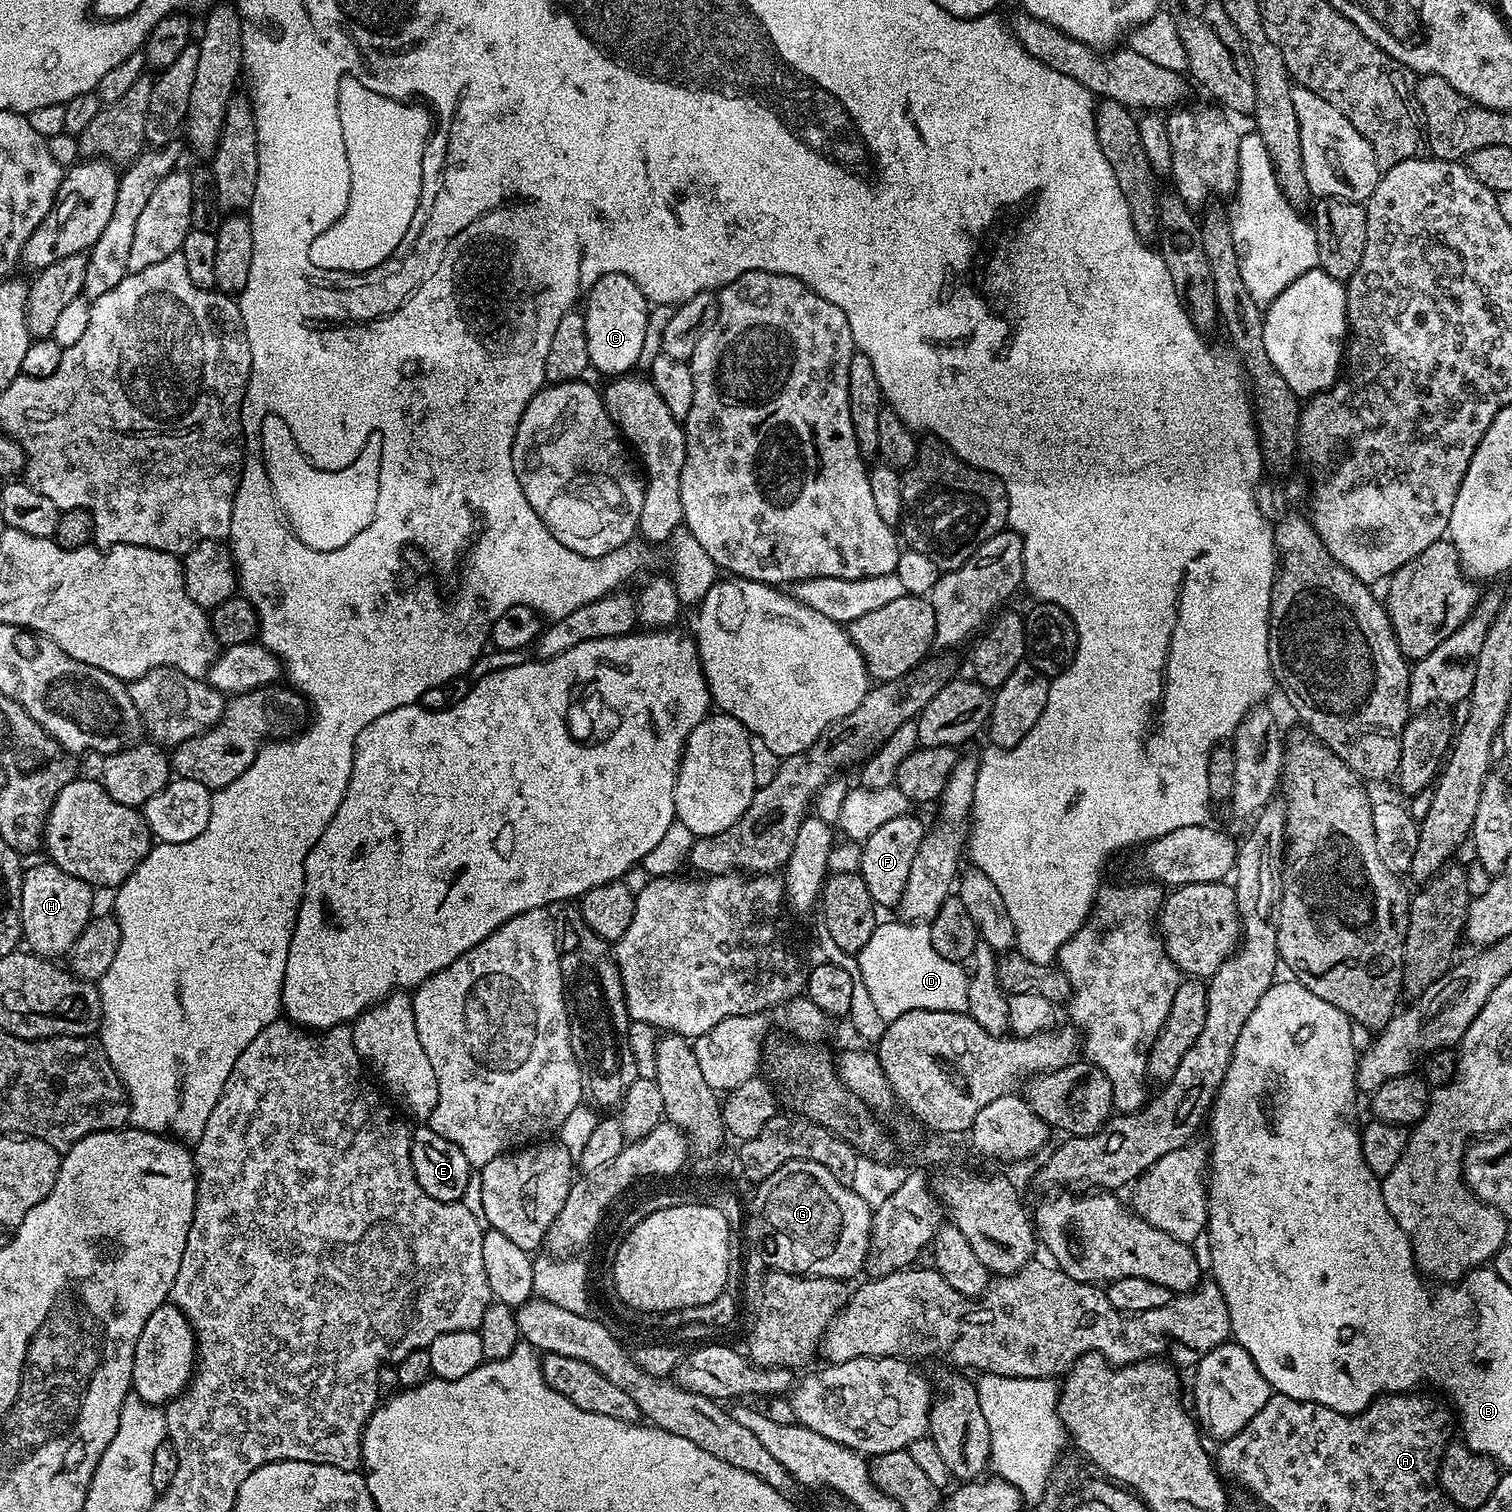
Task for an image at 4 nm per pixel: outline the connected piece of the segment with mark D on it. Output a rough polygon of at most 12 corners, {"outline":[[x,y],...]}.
{"outline":[[877,923],[856,959],[887,1022],[967,1011],[927,923]]}

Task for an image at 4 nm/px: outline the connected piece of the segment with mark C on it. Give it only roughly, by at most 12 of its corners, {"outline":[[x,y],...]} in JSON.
{"outline":[[626,274],[598,278],[582,308],[589,365],[640,363],[650,301]]}

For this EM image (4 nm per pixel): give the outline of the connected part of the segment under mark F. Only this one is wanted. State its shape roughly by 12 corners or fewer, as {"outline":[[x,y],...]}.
{"outline":[[890,818],[863,841],[858,871],[881,909],[895,909],[926,824]]}

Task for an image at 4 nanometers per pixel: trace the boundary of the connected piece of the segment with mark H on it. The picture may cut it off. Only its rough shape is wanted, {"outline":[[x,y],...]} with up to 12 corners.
{"outline":[[57,864],[24,868],[22,940],[71,953],[94,888]]}

